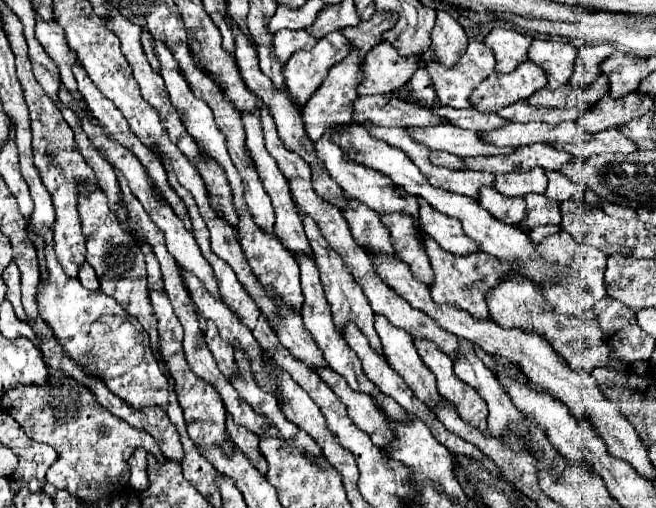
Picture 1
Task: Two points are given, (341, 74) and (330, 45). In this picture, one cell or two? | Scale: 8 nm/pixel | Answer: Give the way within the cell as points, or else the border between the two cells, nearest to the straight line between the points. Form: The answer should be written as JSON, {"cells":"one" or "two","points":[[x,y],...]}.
{"cells":"two","points":[[303,106],[306,105],[314,91],[321,87],[322,81],[328,76],[330,69],[335,67],[340,61],[343,61],[352,52]]}

